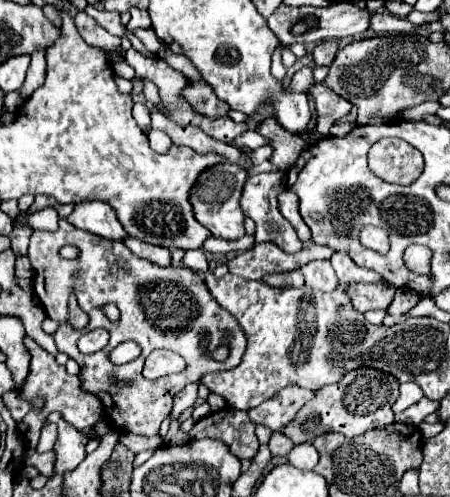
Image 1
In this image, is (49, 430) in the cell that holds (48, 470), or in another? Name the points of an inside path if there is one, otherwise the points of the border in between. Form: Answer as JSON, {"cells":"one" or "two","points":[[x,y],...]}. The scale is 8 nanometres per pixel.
{"cells":"two","points":[[36,449],[36,451],[40,453],[45,453],[53,450]]}

